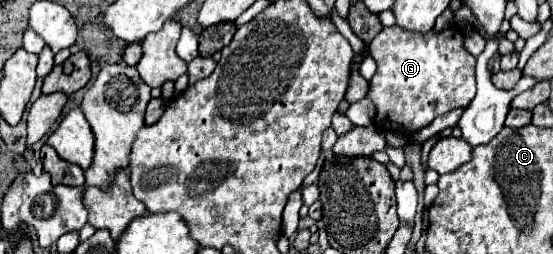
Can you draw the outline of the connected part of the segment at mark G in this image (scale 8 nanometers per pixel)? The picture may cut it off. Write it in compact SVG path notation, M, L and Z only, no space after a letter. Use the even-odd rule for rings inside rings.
M450 25L440 33L428 31L422 36L402 27L386 27L368 43L368 53L378 63L368 97L376 105L374 123L380 131L414 133L432 123L434 117L456 107L468 107L470 99L474 99L476 57L464 49L464 31L458 25Z

